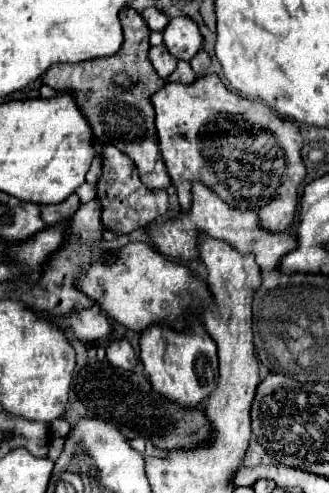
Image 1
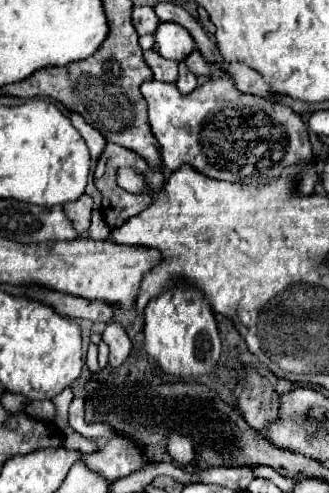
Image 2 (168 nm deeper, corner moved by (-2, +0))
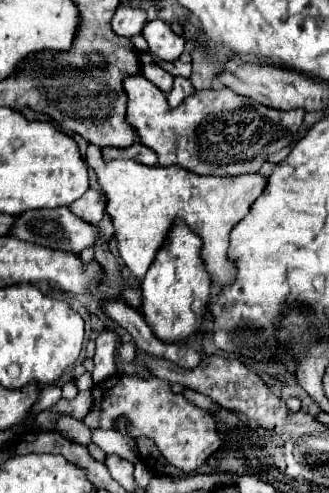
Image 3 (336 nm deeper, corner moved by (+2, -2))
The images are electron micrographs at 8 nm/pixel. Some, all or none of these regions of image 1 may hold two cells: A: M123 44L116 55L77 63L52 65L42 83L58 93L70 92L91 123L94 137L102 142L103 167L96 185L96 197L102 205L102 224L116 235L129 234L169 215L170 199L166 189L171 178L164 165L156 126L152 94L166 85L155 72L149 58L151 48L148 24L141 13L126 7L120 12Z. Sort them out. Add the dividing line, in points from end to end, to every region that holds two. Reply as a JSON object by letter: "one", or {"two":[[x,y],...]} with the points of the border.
{"A":{"two":[[102,143],[111,143],[126,155],[135,166],[139,179],[148,189],[165,191]]}}

